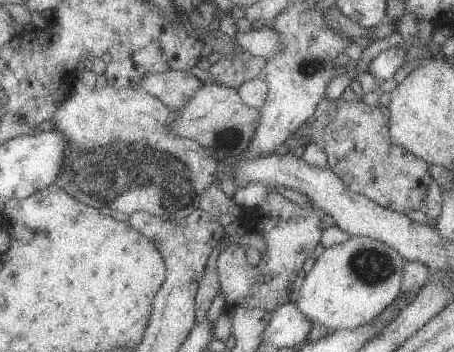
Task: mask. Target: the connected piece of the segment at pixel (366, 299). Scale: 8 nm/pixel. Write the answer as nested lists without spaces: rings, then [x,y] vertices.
[[[351,236],[346,242],[325,248],[317,262],[306,274],[296,304],[299,311],[314,325],[322,324],[330,332],[353,329],[375,319],[387,306],[401,296],[405,264],[403,256],[381,240]]]

